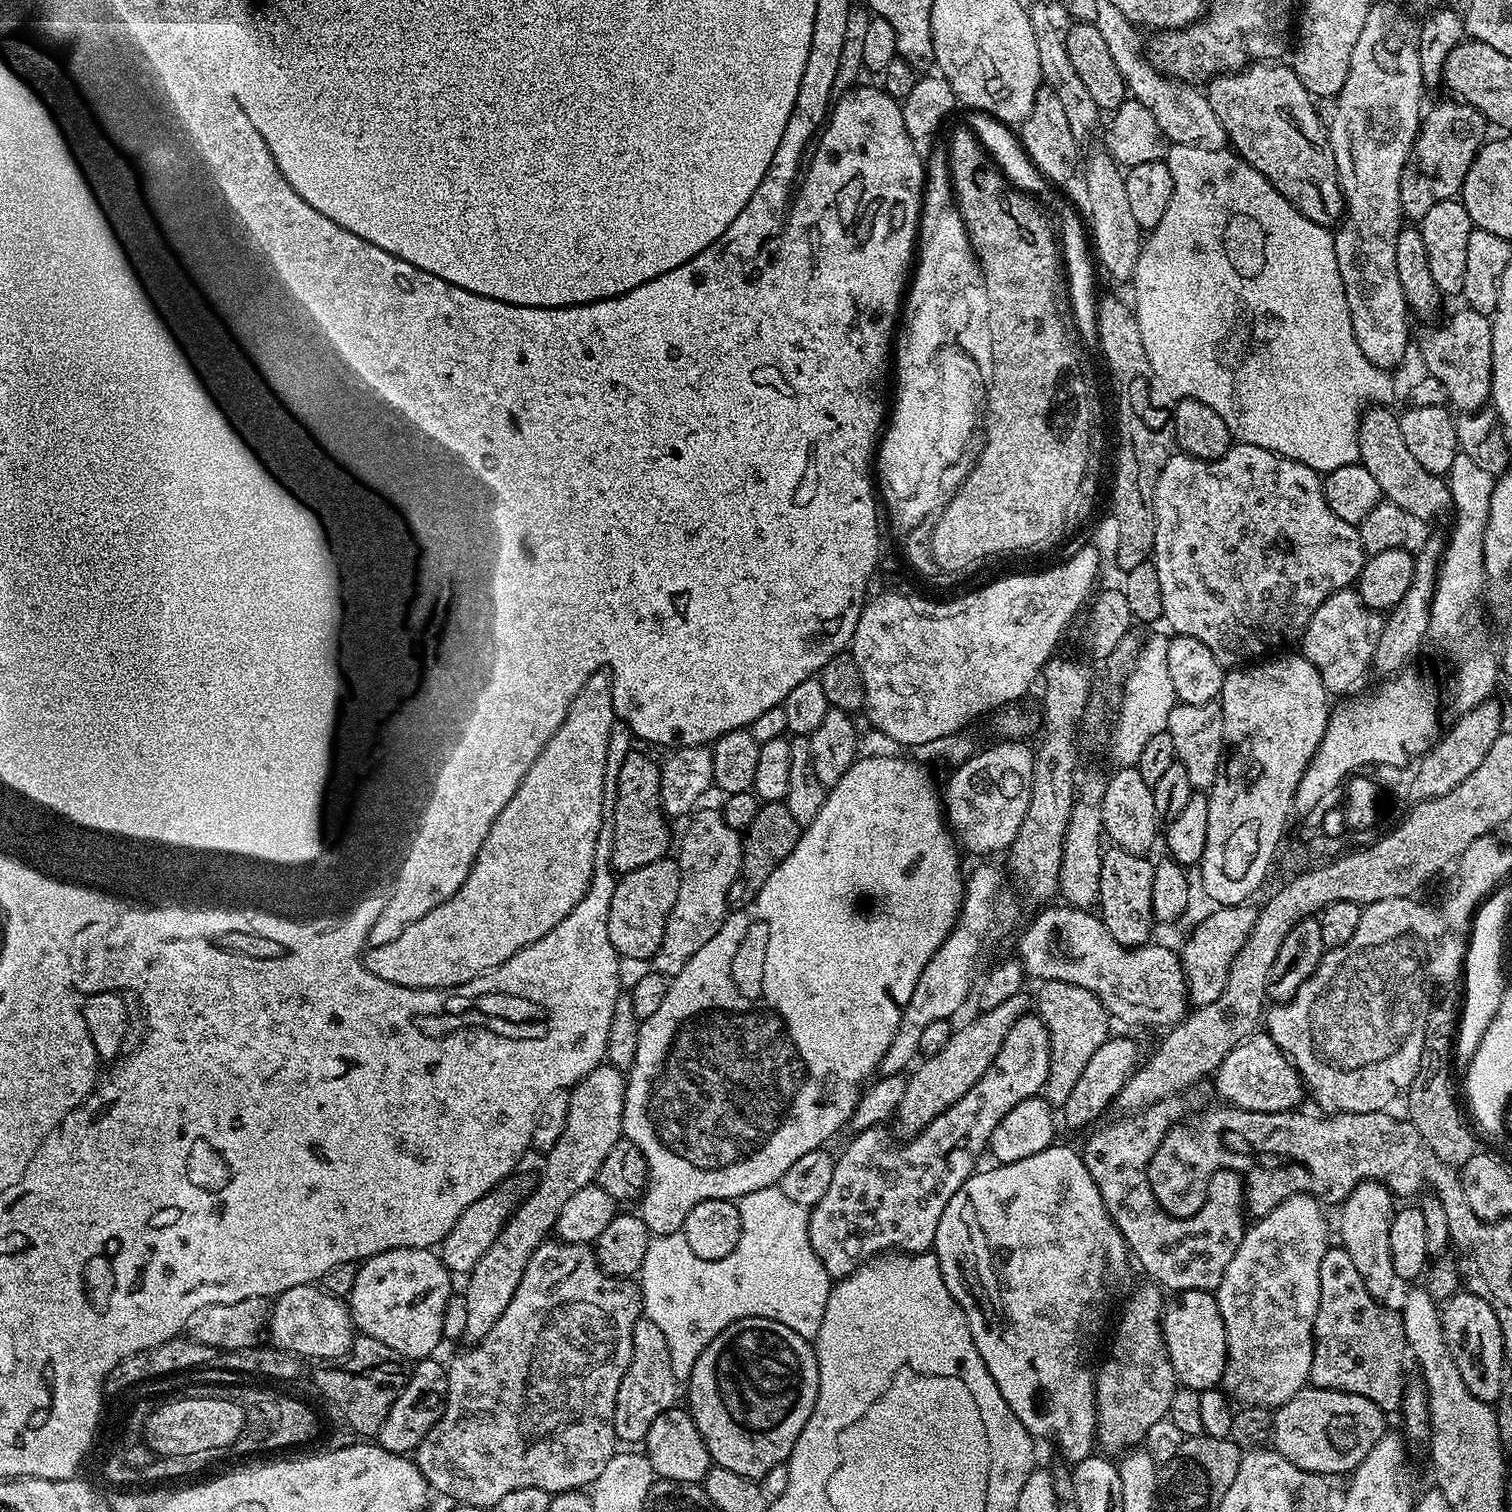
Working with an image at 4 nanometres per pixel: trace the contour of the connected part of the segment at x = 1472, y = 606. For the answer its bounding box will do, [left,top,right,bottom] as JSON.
[1427,454,1498,714]

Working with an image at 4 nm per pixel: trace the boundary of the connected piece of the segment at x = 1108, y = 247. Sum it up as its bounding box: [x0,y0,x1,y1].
[1082,150,1142,281]

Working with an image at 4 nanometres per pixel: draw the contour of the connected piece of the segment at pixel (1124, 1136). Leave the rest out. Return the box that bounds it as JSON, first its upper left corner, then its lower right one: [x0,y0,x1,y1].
[1082,1096,1246,1294]

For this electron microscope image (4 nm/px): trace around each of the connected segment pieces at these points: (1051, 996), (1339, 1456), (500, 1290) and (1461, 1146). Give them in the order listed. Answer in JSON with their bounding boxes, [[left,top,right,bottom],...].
[[1034,980,1110,1106],[1270,1386,1386,1478],[462,1064,626,1345],[1406,988,1478,1170]]

